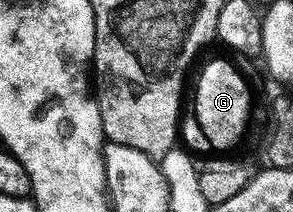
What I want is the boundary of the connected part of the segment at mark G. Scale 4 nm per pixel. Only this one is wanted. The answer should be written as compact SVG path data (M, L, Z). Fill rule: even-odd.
M211 60L195 80L195 120L216 153L226 153L243 136L251 116L251 92L243 76L227 60Z

